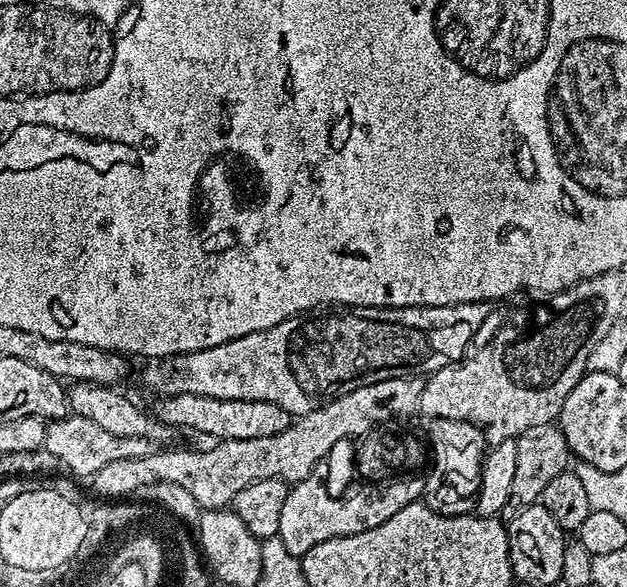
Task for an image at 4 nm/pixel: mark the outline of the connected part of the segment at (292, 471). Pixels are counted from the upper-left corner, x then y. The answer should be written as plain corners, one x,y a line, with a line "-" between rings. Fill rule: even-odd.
417,376
379,380
377,384
367,384
363,388
355,388
351,392
340,394
339,397
333,398
325,405
315,408
315,412
307,412
294,417
289,426
283,428
283,432
275,432
275,436
259,436
251,440
218,441
216,444
210,445
213,446
210,450
165,450
162,454
154,452
135,460
115,460
114,463
106,464
105,467
99,468
99,472
92,474
91,482
93,482
94,488
101,493
97,494
102,499
121,500
126,496
133,496
131,494
136,490
143,489
144,486
153,488
157,483
167,481
187,488
187,491
191,492
191,496
197,501
198,507
206,510
219,510
228,507
232,503
235,492
247,488
247,484
255,484
259,480
271,480
272,478
278,478
290,484
303,481
308,474
317,470
313,458
324,456
325,450
329,450
329,446
333,446
333,442
337,442
337,438
341,438
341,434
357,434
357,430
365,430
365,426
369,426
369,422
373,422
373,418
380,420
381,418
396,417
397,410
401,410
401,406
397,406
397,394
401,394
401,398
409,398
409,406
405,406
405,414
412,419
420,411
423,386
424,381

